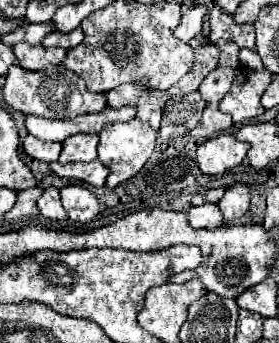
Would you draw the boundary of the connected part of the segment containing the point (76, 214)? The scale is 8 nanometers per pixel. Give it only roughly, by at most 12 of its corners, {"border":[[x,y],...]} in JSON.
{"border":[[83,186],[61,188],[61,200],[73,222],[89,222],[99,202]]}

